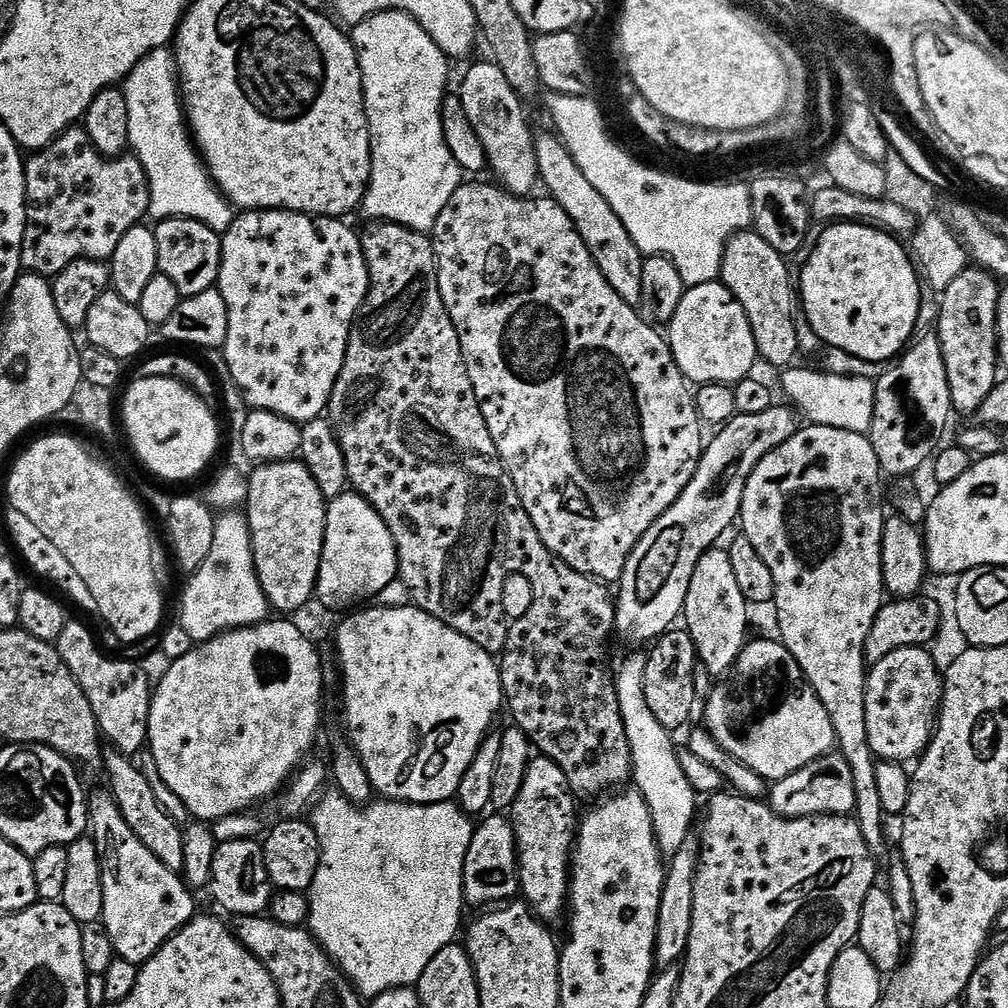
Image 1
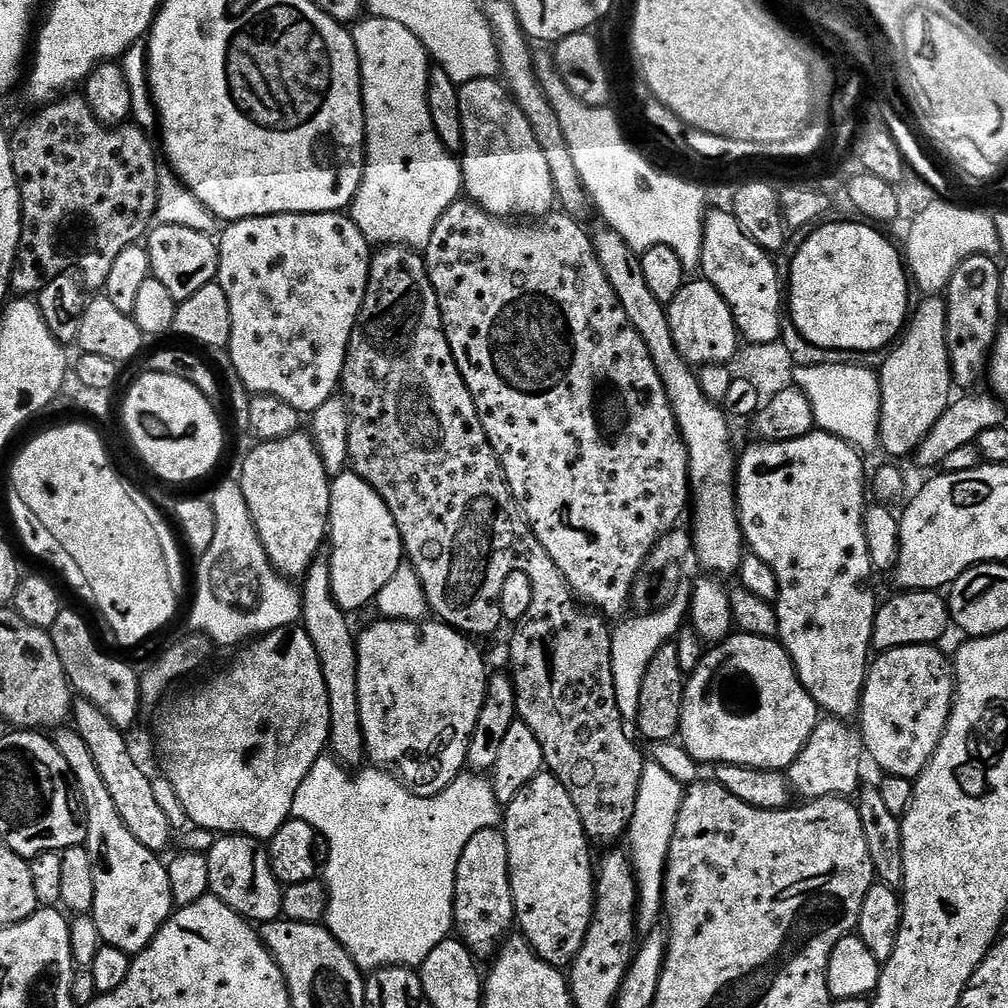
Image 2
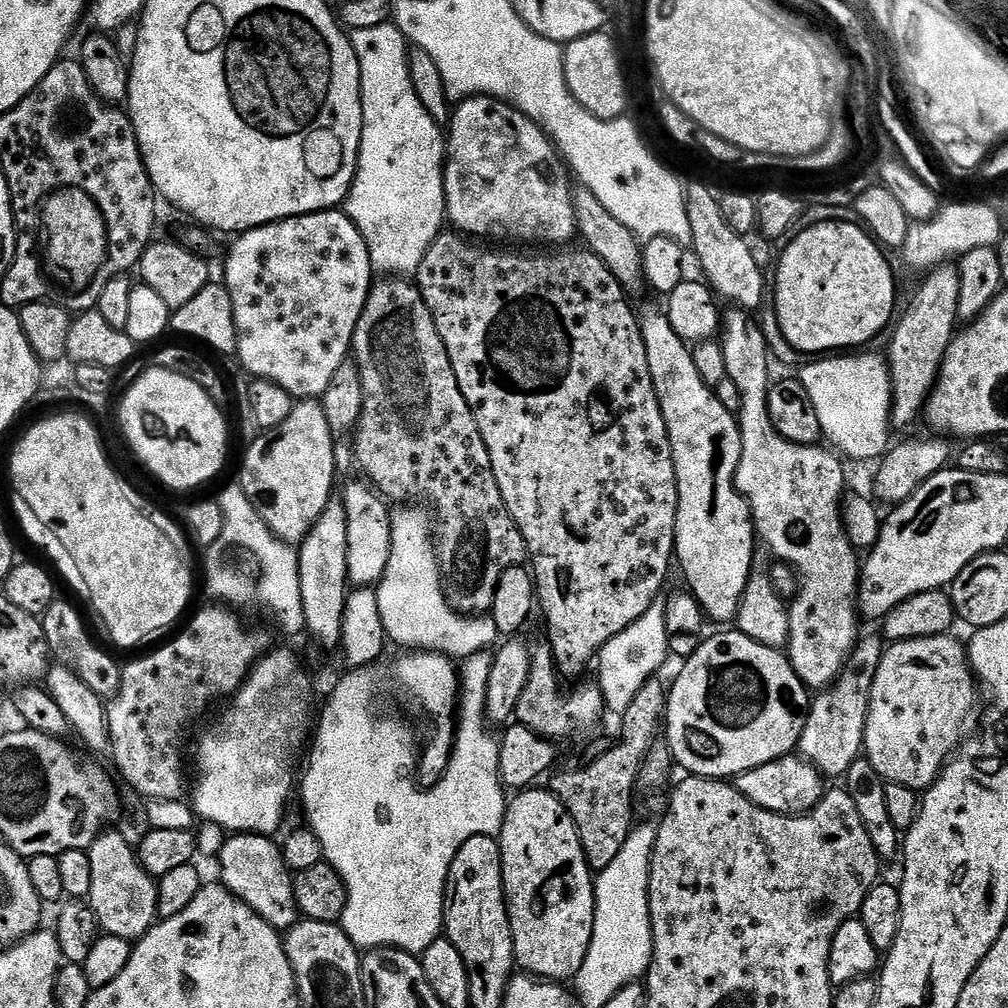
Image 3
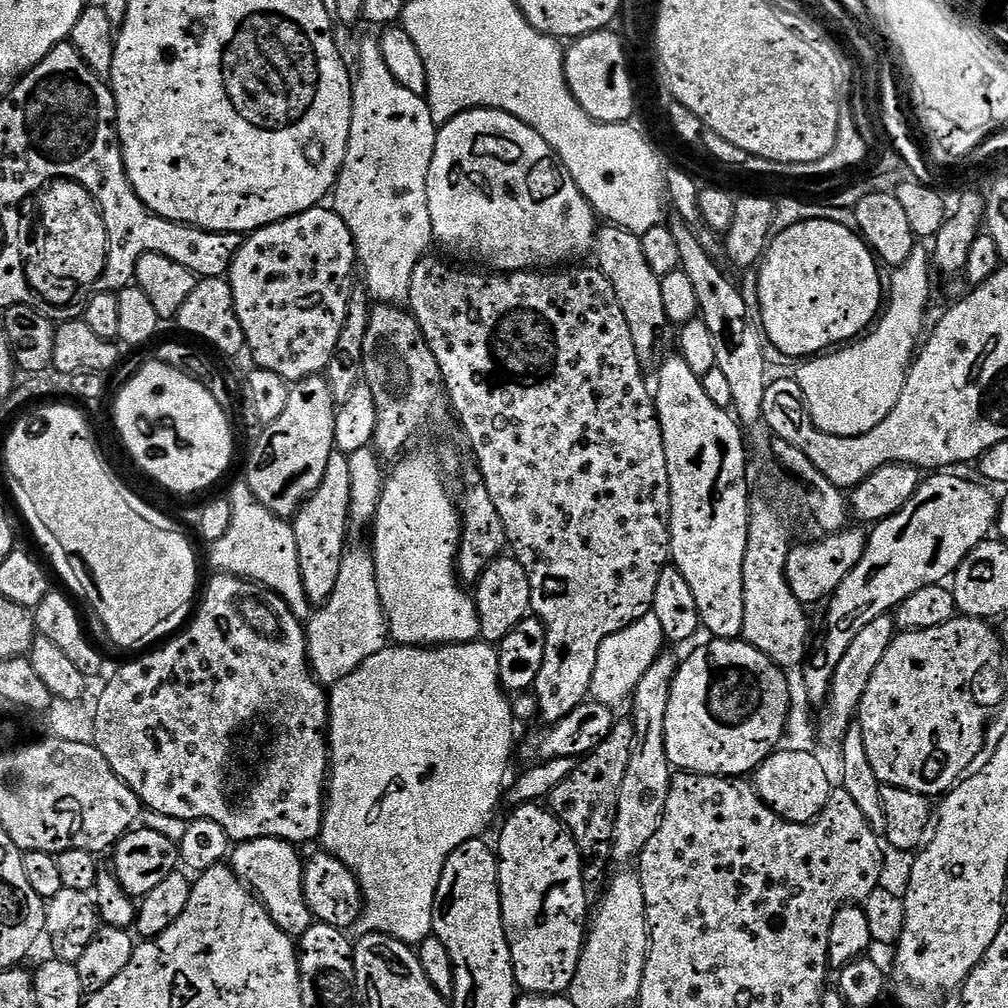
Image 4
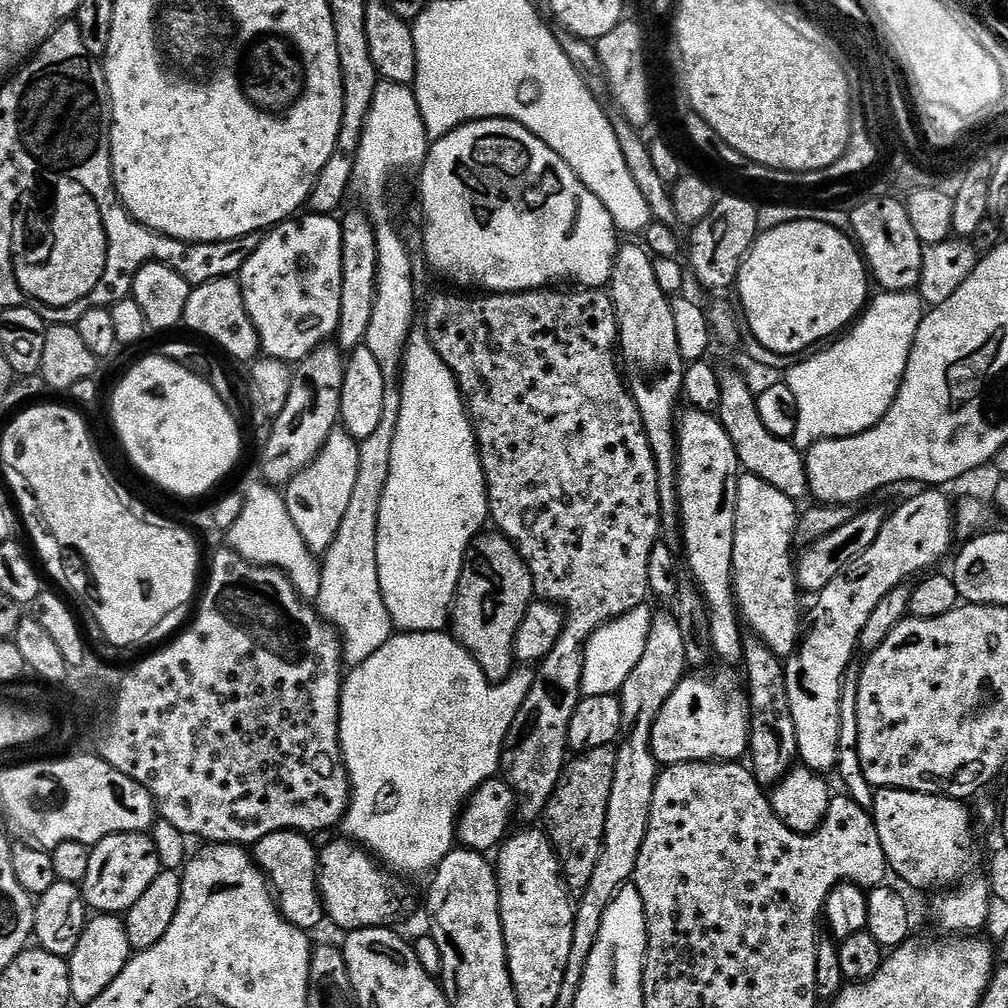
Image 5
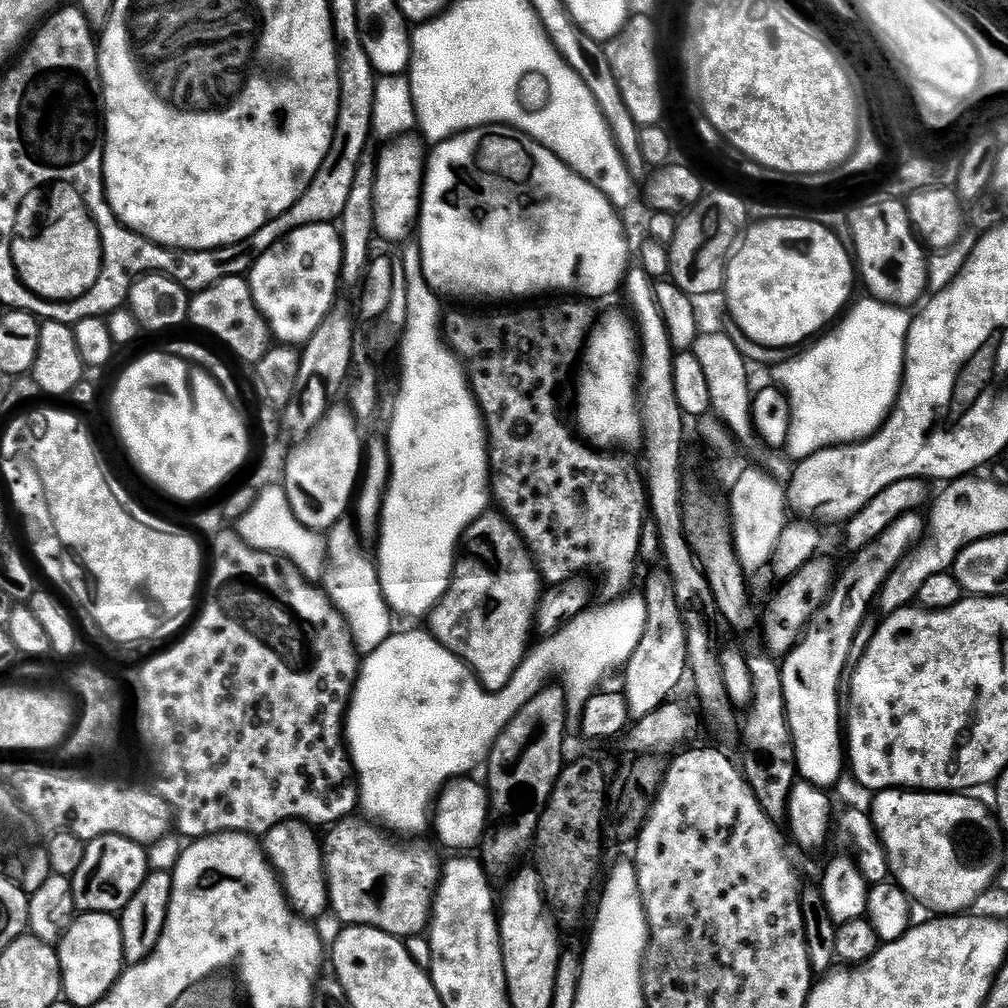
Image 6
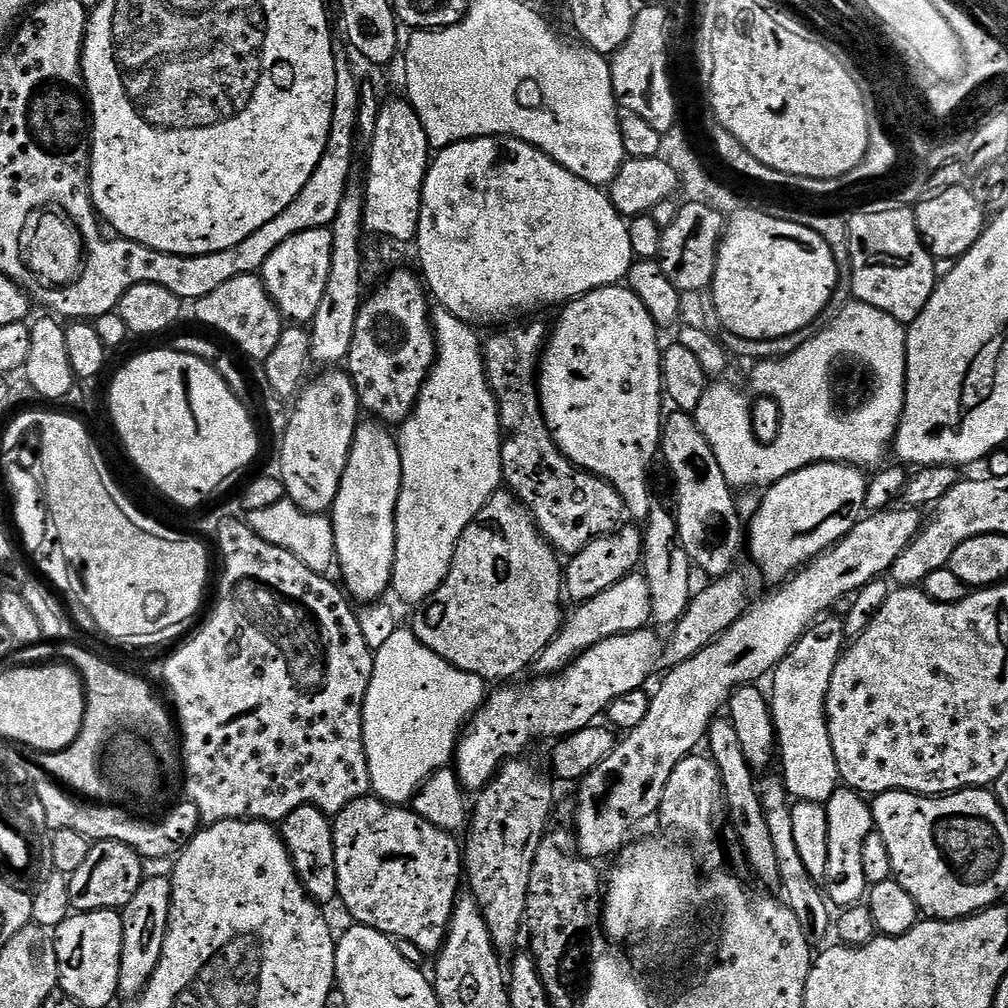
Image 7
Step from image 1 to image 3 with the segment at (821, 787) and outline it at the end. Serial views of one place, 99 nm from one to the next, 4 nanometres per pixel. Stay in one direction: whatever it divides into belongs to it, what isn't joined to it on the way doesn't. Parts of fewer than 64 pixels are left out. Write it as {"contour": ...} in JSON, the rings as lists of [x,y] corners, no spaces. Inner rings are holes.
{"contour":[[[879,635],[857,639],[844,668],[836,675],[834,683],[819,693],[811,701],[808,717],[804,719],[804,729],[800,735],[798,752],[825,777],[844,778],[850,766],[861,759],[864,747],[864,727],[868,717],[868,699],[874,674],[884,656],[885,641]]]}

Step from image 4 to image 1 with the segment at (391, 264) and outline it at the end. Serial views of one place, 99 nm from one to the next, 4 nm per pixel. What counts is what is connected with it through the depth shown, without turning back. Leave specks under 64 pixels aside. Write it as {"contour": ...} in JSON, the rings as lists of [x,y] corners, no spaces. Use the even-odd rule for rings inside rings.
{"contour":[[[379,12],[368,16],[351,29],[350,39],[356,47],[364,87],[364,109],[368,119],[368,133],[372,143],[372,177],[364,194],[362,212],[372,222],[401,224],[415,232],[431,233],[438,222],[438,214],[446,210],[446,202],[462,183],[462,173],[450,146],[446,146],[446,134],[442,132],[442,106],[448,88],[448,64],[450,58],[422,30],[422,26],[405,12]]]}

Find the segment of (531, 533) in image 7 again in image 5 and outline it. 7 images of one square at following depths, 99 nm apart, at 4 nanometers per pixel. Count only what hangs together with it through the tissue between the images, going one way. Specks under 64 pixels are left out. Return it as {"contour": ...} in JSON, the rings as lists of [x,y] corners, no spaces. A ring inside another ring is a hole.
{"contour":[[[481,531],[468,547],[456,602],[452,605],[450,632],[465,650],[484,667],[486,678],[503,682],[514,671],[514,638],[528,605],[534,599],[532,576],[523,558],[507,536],[499,531]]]}

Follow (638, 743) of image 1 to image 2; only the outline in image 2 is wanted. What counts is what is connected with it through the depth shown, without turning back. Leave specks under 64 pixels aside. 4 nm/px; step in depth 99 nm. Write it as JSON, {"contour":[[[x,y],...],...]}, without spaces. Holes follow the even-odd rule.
{"contour":[[[681,582],[672,601],[656,612],[637,615],[637,620],[625,619],[619,629],[612,633],[612,665],[614,666],[614,690],[616,705],[625,721],[632,722],[640,713],[639,699],[642,695],[643,679],[651,660],[662,645],[669,643],[680,632],[692,603],[692,584]],[[653,762],[645,763],[636,799],[636,809],[628,826],[626,840],[632,843],[630,863],[636,873],[638,924],[641,929],[655,928],[661,923],[664,907],[664,871],[668,865],[670,842],[678,822],[678,810],[684,801],[685,785],[678,783]]]}

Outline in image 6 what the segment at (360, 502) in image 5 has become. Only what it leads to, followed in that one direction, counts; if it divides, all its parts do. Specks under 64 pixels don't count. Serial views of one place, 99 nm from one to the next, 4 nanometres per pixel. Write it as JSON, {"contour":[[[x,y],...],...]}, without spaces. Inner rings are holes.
{"contour":[[[348,520],[340,521],[329,529],[328,569],[324,573],[322,586],[330,597],[331,602],[343,614],[348,629],[355,639],[357,651],[361,655],[368,655],[378,648],[393,633],[392,611],[385,602],[383,592],[380,591],[379,571],[356,548],[360,542],[355,525]]]}

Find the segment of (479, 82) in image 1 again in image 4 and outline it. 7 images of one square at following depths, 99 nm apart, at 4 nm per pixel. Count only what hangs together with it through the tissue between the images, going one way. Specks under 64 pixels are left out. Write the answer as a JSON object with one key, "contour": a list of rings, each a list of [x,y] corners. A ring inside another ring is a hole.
{"contour":[[[472,108],[447,120],[437,131],[428,201],[433,237],[464,256],[489,264],[489,269],[500,274],[564,266],[591,253],[596,243],[597,213],[556,151],[526,122],[497,108]]]}

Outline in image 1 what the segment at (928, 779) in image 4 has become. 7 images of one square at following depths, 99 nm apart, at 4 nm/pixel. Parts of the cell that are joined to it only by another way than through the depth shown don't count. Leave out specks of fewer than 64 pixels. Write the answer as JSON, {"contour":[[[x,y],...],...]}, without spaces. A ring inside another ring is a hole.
{"contour":[[[927,647],[894,650],[894,654],[886,654],[882,662],[871,665],[866,686],[866,738],[877,761],[909,762],[923,756],[932,743],[941,703],[942,672],[936,668]]]}

